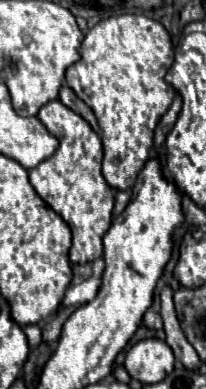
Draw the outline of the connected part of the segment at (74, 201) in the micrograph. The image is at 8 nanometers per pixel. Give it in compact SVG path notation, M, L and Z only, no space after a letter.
M60 100L44 104L38 112L38 120L46 130L58 138L58 150L46 158L42 164L30 170L30 184L36 194L56 210L72 230L70 262L84 264L102 256L102 236L110 228L114 192L102 176L102 142L100 136L90 128L90 124L64 106Z

